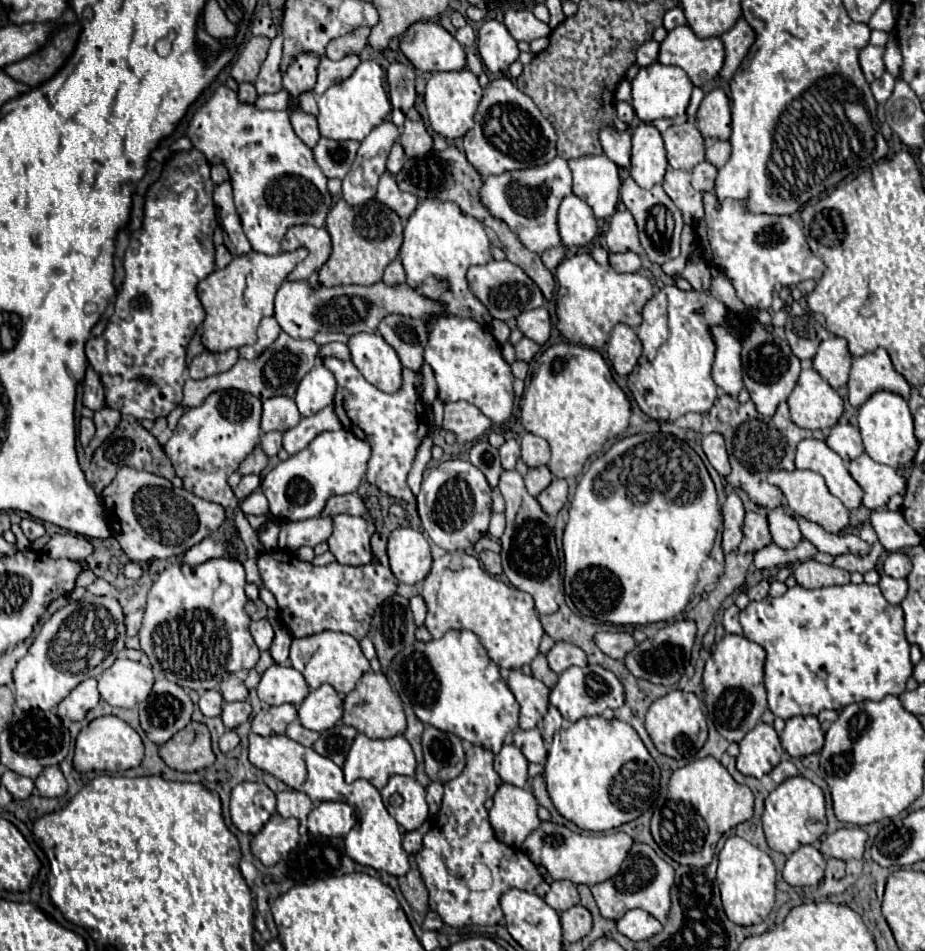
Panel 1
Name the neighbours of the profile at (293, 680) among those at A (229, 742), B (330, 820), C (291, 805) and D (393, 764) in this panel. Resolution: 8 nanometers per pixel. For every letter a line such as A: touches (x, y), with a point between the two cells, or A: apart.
A: apart
B: apart
C: apart
D: apart

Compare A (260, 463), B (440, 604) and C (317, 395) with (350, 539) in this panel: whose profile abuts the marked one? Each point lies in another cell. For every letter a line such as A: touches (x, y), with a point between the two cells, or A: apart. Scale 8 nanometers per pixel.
A: apart
B: apart
C: apart

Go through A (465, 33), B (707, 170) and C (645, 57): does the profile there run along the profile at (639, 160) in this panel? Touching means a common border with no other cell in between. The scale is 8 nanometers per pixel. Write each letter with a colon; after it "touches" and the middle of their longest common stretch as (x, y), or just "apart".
A: apart
B: apart
C: apart

